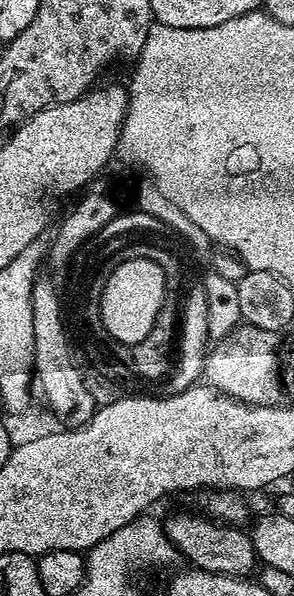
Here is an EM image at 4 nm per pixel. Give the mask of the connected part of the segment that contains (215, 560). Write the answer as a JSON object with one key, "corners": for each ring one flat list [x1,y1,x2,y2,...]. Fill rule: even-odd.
{"corners":[[176,511,169,519,163,520,168,540,181,556,189,559,193,568,212,571,215,575,248,577,257,570,258,560,252,536,247,530,236,525,217,523,203,513,191,515,188,511],[244,530,244,531,240,531],[251,573,251,574,250,574]]}

